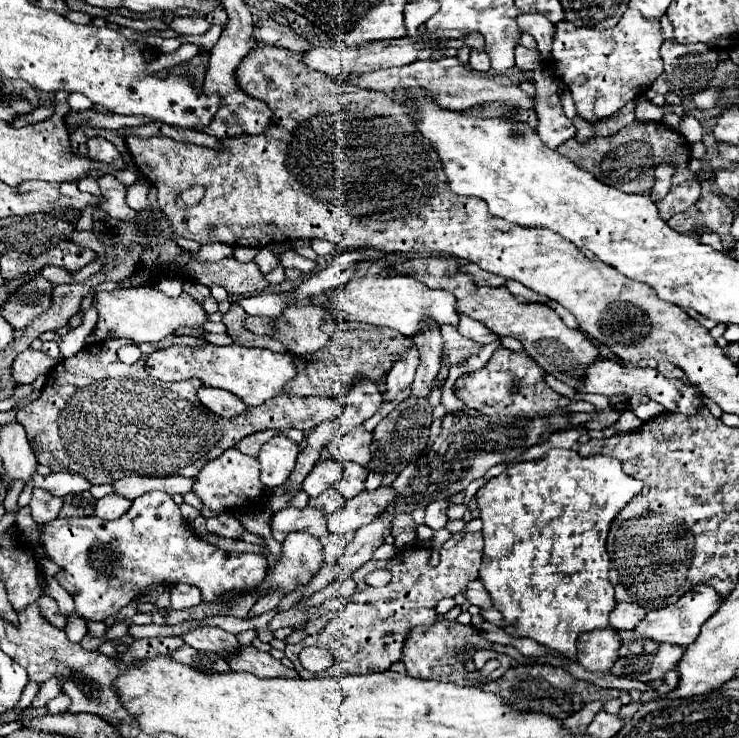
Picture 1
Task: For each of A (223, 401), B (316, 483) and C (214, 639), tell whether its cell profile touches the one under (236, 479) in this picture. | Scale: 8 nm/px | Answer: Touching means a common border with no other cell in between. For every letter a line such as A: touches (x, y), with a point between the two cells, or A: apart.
A: apart
B: apart
C: apart

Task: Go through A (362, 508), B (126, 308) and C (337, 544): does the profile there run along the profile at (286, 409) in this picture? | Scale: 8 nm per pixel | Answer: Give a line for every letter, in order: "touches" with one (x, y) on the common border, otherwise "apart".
A: apart
B: touches (158, 341)
C: apart

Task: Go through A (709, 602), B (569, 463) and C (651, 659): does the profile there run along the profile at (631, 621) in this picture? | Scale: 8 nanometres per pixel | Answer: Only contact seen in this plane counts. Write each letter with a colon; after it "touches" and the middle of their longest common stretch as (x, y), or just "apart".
A: touches (641, 620)
B: touches (609, 615)
C: apart

